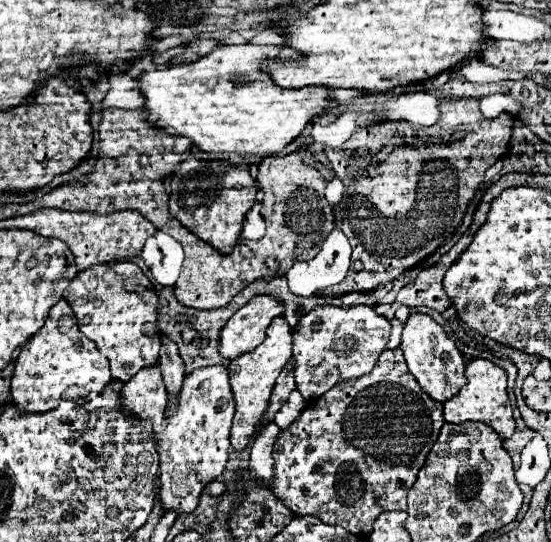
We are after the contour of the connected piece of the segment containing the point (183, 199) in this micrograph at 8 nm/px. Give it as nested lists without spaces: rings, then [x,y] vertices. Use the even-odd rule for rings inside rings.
[[[243,187],[243,189],[219,189],[215,191],[215,197],[205,197],[205,195],[181,195],[181,193],[171,193],[169,207],[171,207],[171,217],[175,217],[183,227],[187,227],[195,237],[201,241],[209,243],[215,247],[219,253],[229,255],[233,251],[233,245],[237,243],[241,231],[243,231],[243,221],[245,215],[251,211],[251,207],[257,203],[255,199],[257,189],[255,187]]]

